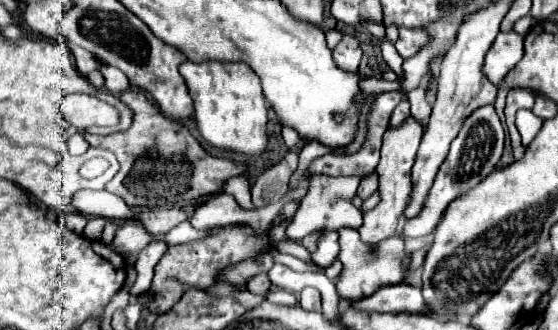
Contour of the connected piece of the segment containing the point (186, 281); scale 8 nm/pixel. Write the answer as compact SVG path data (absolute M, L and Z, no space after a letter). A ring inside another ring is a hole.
M223 226L223 228L211 228L207 238L175 244L169 246L165 256L157 262L155 274L151 280L151 286L147 294L151 300L147 302L147 308L155 314L167 312L189 288L209 288L215 284L215 274L221 272L227 266L235 266L247 258L255 258L261 252L267 250L265 238L259 236L251 226Z

